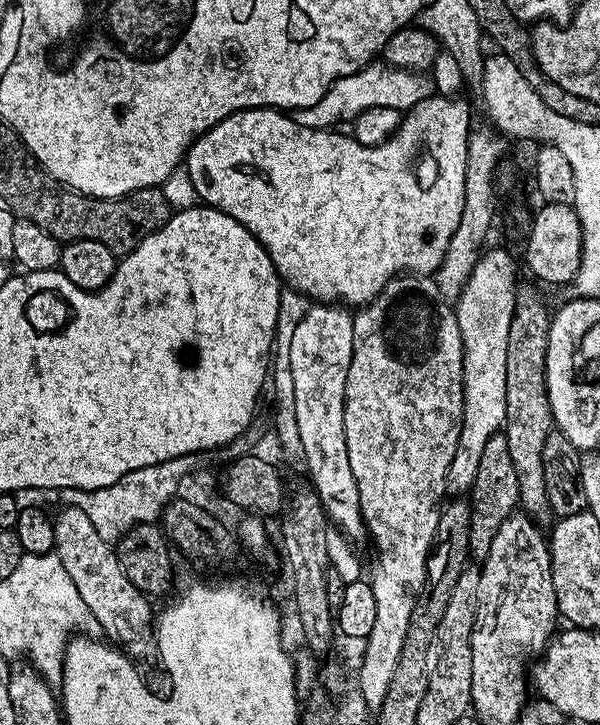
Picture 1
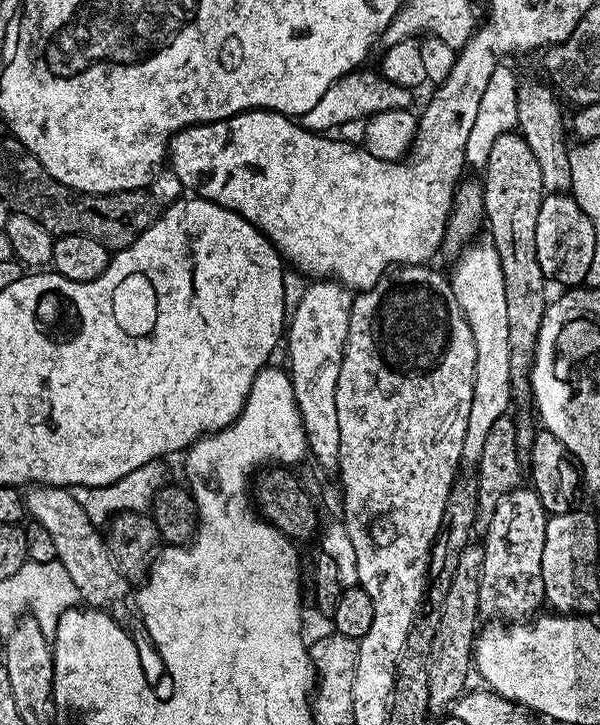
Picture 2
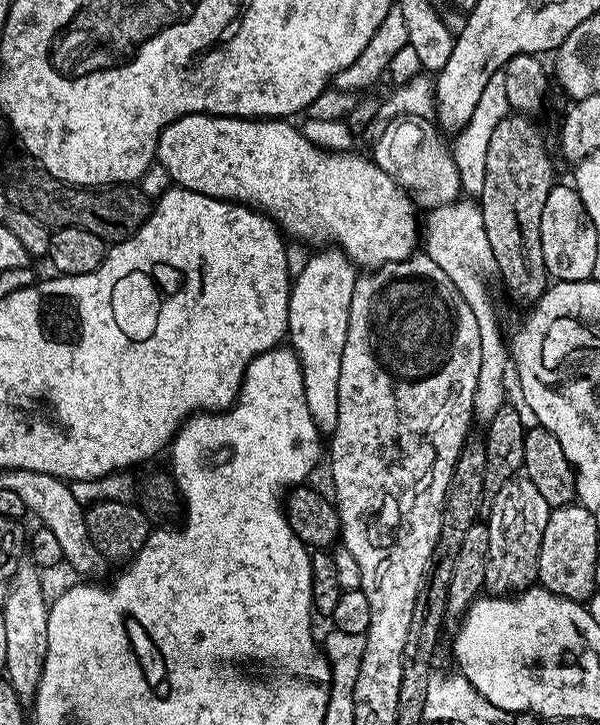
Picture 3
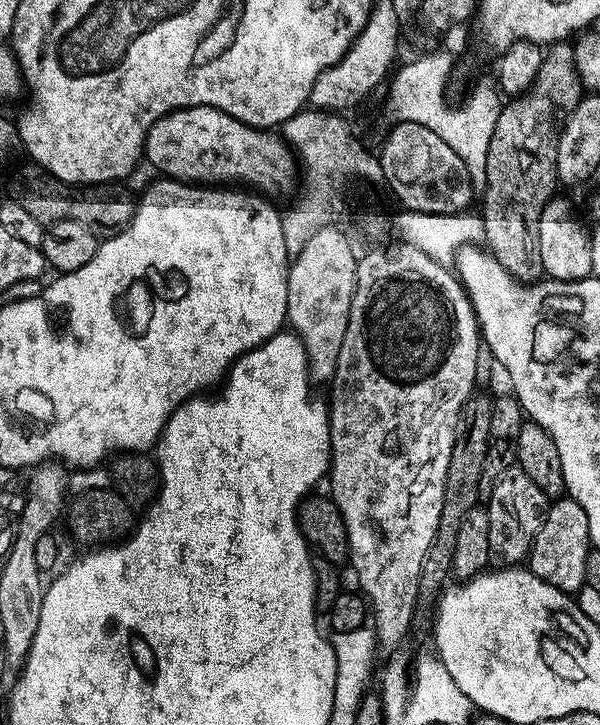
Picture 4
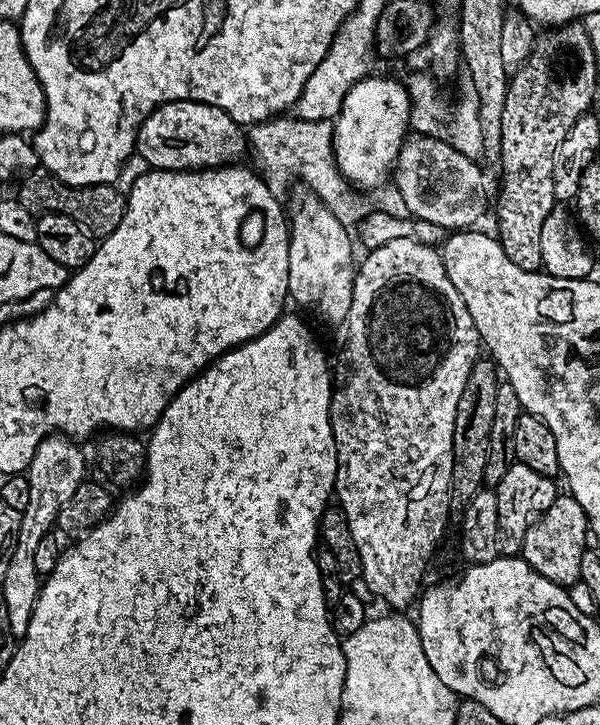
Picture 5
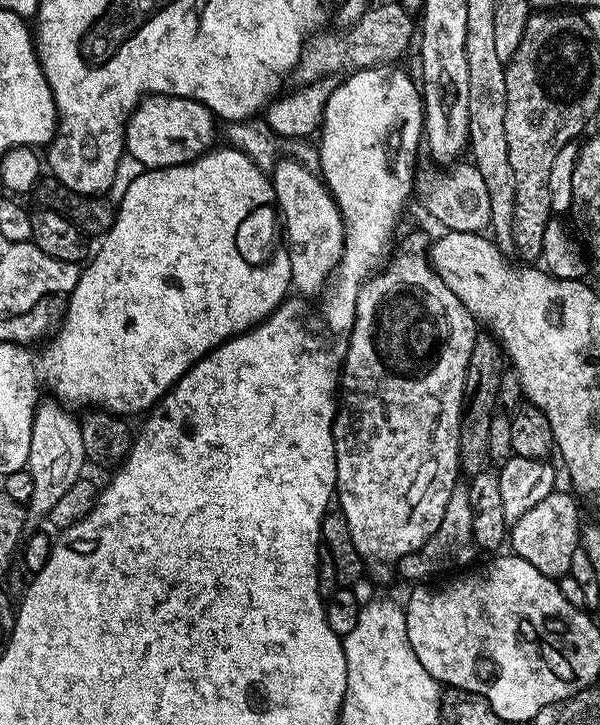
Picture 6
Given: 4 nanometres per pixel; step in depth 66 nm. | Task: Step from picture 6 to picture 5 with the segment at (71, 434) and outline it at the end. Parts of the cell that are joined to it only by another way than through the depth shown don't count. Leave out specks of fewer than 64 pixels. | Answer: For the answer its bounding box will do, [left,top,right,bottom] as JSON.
[2,434,85,638]

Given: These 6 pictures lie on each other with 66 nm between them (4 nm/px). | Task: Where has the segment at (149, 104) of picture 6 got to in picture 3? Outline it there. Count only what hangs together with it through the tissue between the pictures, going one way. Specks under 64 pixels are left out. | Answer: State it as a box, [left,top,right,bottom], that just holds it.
[156,112,418,270]

